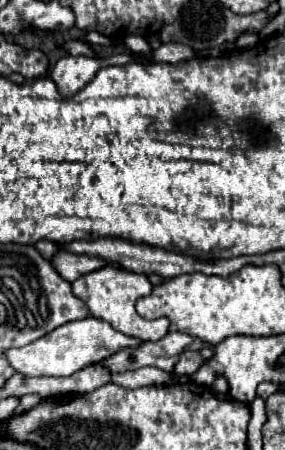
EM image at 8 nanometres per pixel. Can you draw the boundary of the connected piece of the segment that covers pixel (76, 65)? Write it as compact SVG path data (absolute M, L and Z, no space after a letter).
M115 54L103 59L87 58L87 56L63 56L51 70L51 78L57 82L57 88L65 96L73 96L77 90L85 88L97 74L97 70L106 66L125 65L131 62L138 62L144 65L151 65L155 62L142 60L133 54Z

